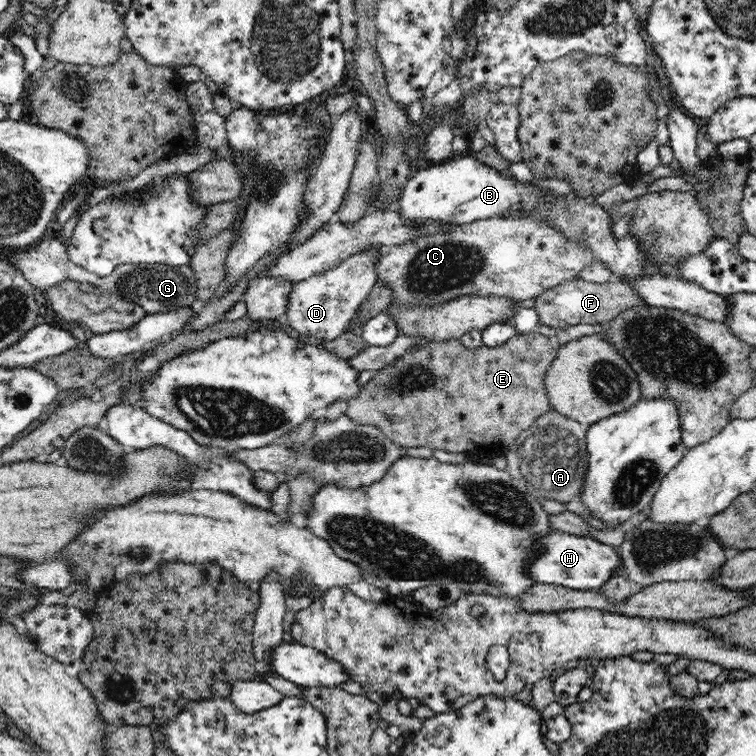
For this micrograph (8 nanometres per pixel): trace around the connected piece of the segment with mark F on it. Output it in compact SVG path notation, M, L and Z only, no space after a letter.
M574 278L539 294L535 297L533 307L537 310L540 324L557 329L575 324L603 324L621 312L642 304L644 302L628 283L614 280L594 283Z

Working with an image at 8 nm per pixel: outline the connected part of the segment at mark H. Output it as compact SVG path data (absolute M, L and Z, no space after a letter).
M554 532L542 538L542 556L530 564L530 575L538 584L560 585L572 590L600 590L616 572L624 568L618 548L566 532Z

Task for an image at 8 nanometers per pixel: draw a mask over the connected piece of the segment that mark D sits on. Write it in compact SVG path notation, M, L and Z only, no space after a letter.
M380 249L376 250L376 254L364 250L349 256L330 270L292 283L286 312L290 328L300 334L323 338L326 341L334 340L346 332L346 325L360 304L367 300L372 286L378 280L377 264L380 256L382 256Z

